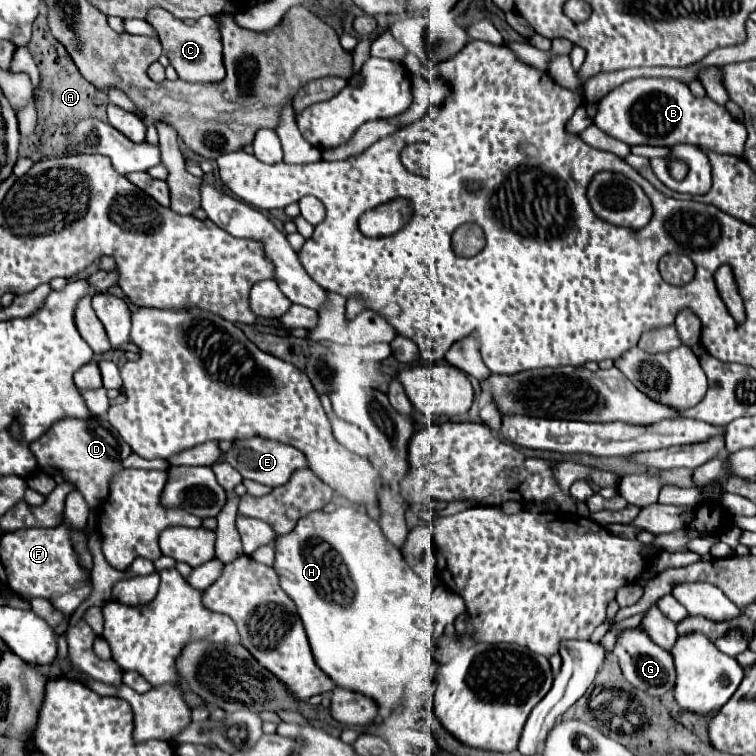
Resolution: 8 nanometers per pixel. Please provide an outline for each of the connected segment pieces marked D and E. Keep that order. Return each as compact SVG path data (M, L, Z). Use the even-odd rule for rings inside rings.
M62 419L50 427L38 441L30 445L40 467L58 469L66 481L74 483L78 491L84 495L88 505L98 505L108 495L108 483L122 467L122 459L126 459L132 449L118 437L116 429L104 419Z
M250 437L250 439L242 439L242 441L234 441L232 447L224 453L224 461L230 463L244 479L268 485L268 487L278 487L288 483L290 475L296 469L306 467L306 459L304 455L286 445L286 443L278 443L278 441L270 441L270 439L262 439L262 437Z

